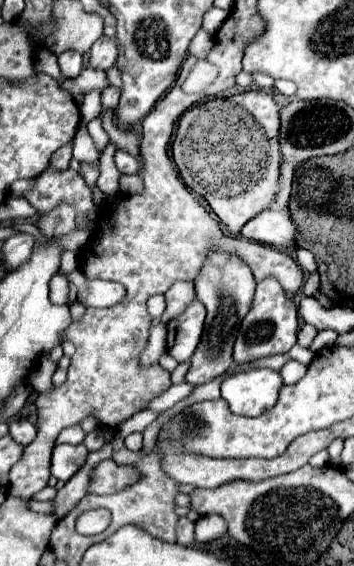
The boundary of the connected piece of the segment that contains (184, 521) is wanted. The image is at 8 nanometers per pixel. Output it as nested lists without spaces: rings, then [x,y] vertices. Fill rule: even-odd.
[[[180,518],[176,534],[178,534],[178,544],[182,544],[182,546],[194,544],[194,524],[188,518]]]

